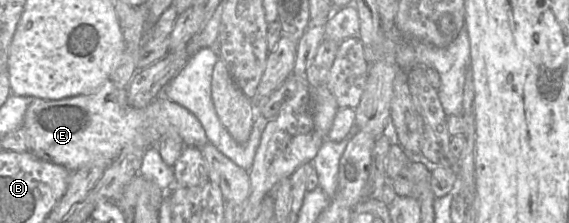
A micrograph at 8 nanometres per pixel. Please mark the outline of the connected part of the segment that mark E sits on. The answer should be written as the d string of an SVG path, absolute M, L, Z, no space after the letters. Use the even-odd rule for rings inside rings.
M111 79L105 81L95 92L80 94L68 98L46 100L35 98L28 106L23 128L31 137L31 152L51 163L64 166L70 172L76 171L95 160L114 161L127 146L148 149L156 146L160 138L168 131L175 131L185 146L202 147L207 143L206 134L200 121L185 107L169 100L165 96L157 97L143 108L134 108L127 104L127 89L118 89Z

